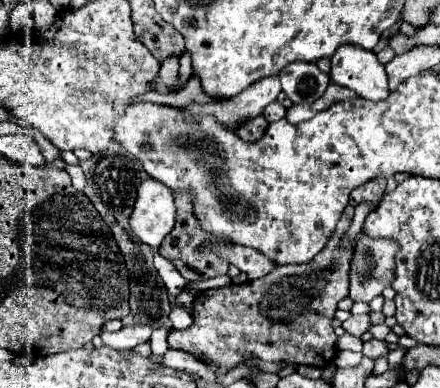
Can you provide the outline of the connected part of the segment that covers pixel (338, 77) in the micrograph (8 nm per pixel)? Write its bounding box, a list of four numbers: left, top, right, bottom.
[331,45,389,101]

